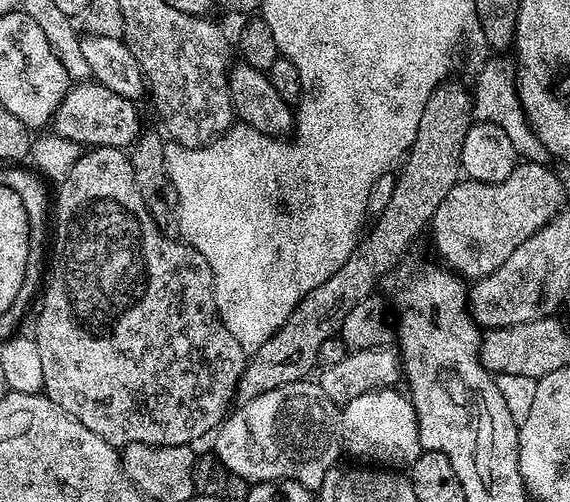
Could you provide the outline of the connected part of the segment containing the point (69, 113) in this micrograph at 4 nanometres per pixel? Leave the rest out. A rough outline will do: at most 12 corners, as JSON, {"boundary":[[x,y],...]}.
{"boundary":[[97,81],[60,101],[53,134],[86,149],[129,148],[139,104]]}

